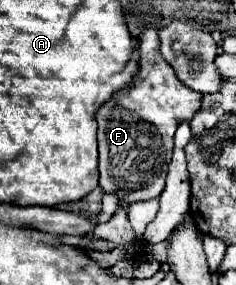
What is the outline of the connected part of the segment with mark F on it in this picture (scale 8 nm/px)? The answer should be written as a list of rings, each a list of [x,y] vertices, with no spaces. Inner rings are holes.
[[[146,29],[140,37],[140,73],[132,87],[118,91],[108,103],[98,109],[98,149],[100,149],[100,189],[112,193],[118,201],[148,201],[160,197],[168,173],[168,163],[174,149],[174,133],[182,121],[192,121],[192,117],[202,107],[202,95],[176,83],[172,67],[160,55],[160,39],[154,29]]]

